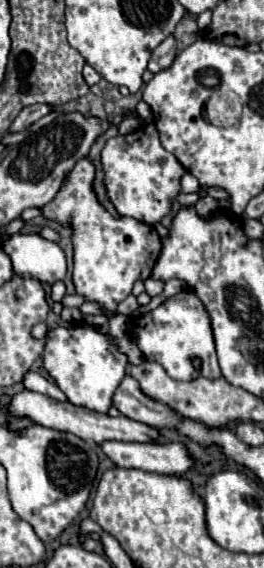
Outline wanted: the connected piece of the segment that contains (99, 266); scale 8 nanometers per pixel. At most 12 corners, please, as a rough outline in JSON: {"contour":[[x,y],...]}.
{"contour":[[79,160],[43,216],[73,228],[77,294],[105,310],[151,276],[153,226],[113,218]]}

